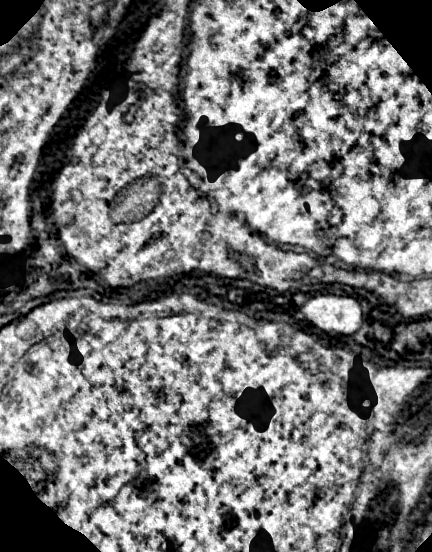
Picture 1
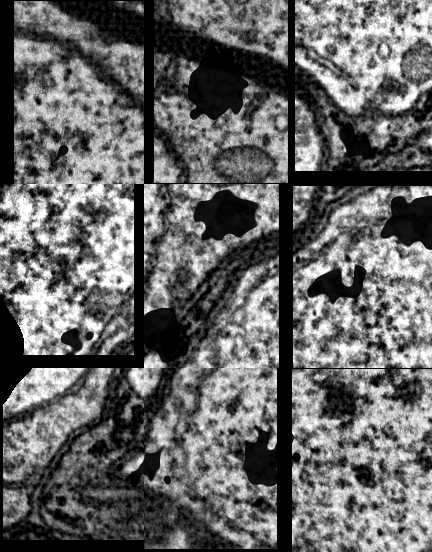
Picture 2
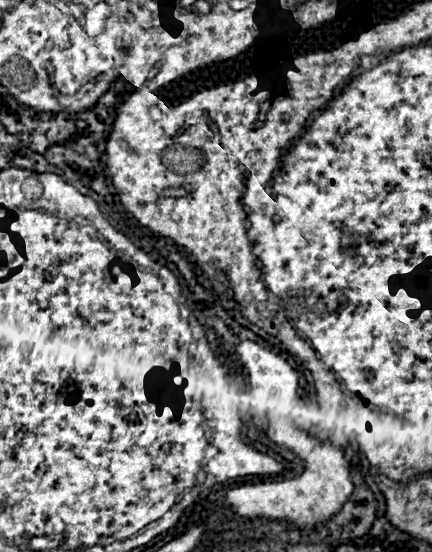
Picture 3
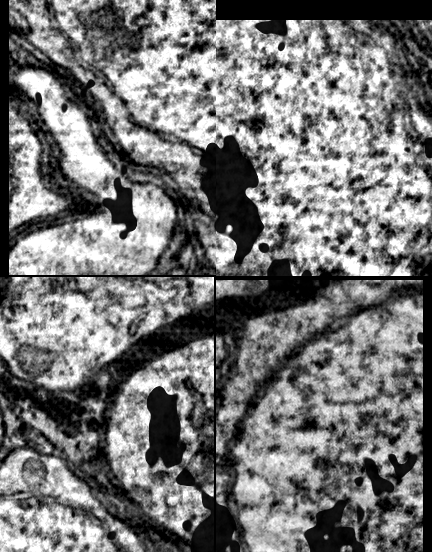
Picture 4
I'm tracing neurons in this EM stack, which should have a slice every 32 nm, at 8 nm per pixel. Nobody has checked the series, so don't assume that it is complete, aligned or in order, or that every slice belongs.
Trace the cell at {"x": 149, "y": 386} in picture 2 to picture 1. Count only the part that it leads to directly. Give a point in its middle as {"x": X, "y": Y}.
{"x": 327, "y": 314}

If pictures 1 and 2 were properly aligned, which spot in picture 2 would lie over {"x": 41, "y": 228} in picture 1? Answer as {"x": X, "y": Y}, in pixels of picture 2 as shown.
{"x": 325, "y": 115}

